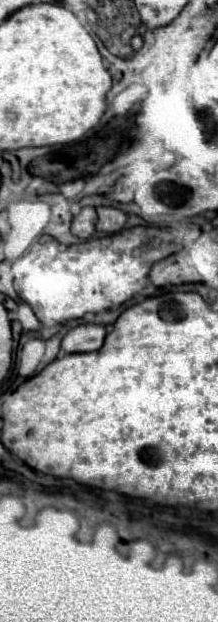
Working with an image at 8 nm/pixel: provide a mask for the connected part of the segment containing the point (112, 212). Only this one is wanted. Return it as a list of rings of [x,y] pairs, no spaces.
[[[97,207],[99,213],[99,221],[97,221],[97,229],[101,233],[117,233],[125,227],[127,215],[121,209],[115,207]]]

